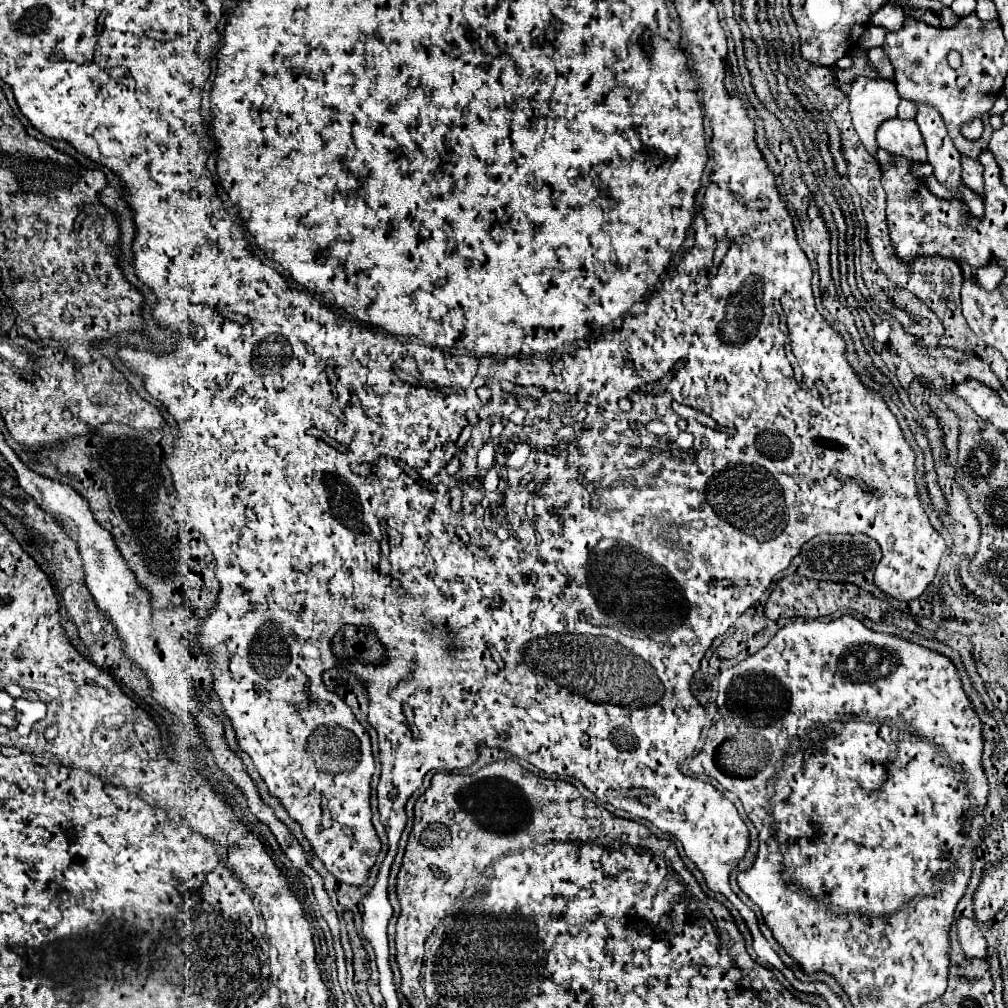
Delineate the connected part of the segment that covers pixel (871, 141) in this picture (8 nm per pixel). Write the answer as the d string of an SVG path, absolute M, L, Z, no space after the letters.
M860 77L850 83L848 99L856 133L860 135L868 153L876 157L876 129L880 127L880 123L896 117L896 109L900 103L894 81Z

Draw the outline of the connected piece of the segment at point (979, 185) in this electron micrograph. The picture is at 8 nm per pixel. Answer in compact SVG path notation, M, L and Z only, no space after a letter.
M962 157L962 181L964 181L964 185L984 199L984 177L982 177L982 173L984 173L984 167L980 167L980 163L976 159Z

